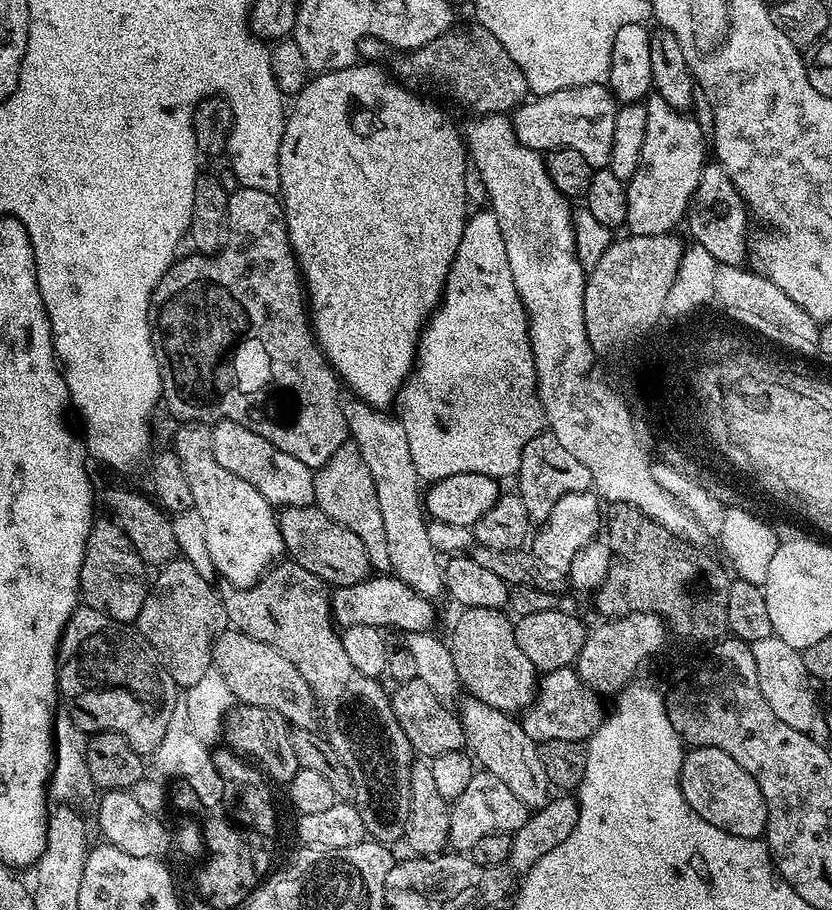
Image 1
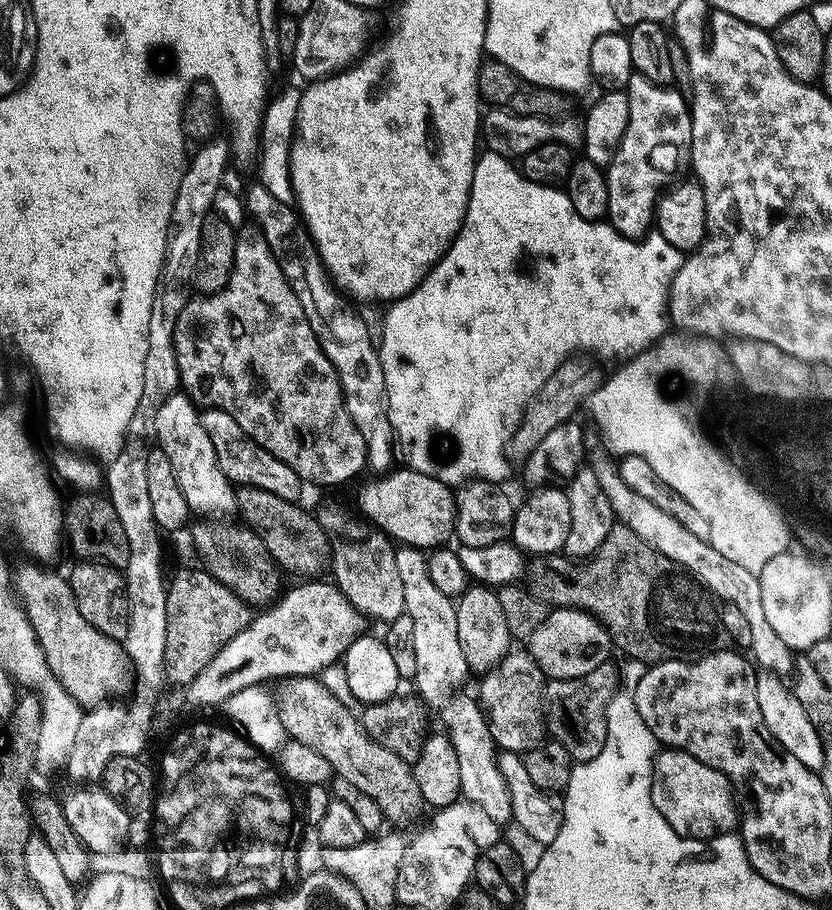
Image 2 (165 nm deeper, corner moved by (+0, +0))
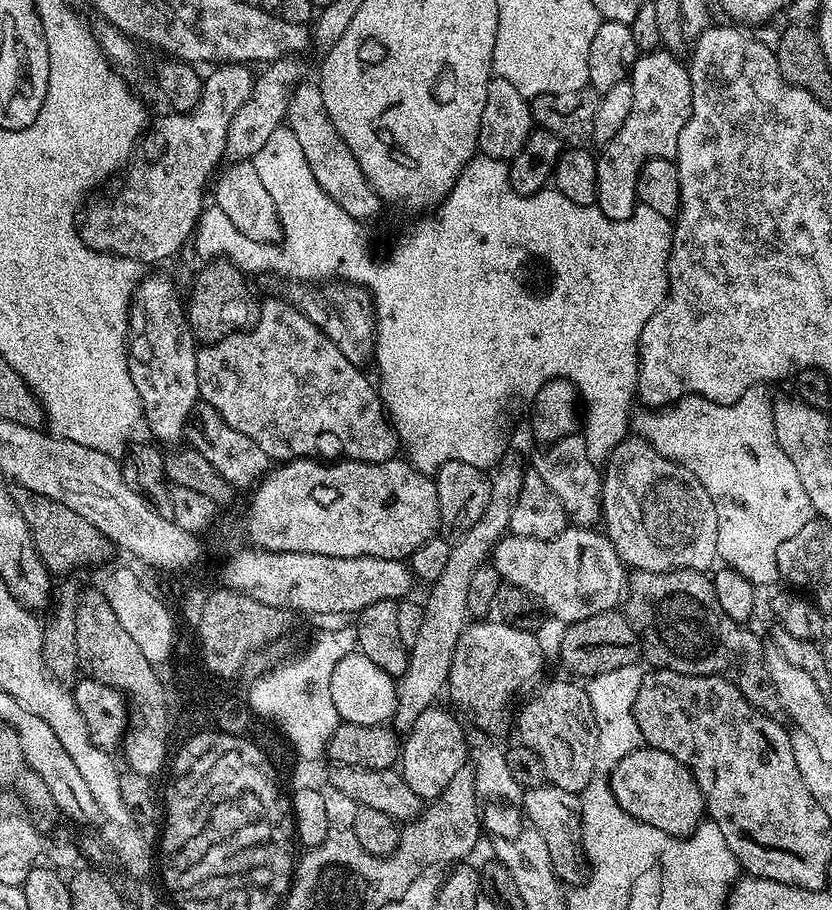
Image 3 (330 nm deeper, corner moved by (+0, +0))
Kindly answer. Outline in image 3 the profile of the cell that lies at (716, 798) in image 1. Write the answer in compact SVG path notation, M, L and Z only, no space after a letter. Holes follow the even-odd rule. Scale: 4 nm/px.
M637 750L626 754L615 761L612 767L610 787L618 806L644 824L654 826L658 830L667 832L669 836L686 837L695 832L702 823L702 797L700 788L692 779L692 772L682 766L682 762L675 760L670 754L655 750Z

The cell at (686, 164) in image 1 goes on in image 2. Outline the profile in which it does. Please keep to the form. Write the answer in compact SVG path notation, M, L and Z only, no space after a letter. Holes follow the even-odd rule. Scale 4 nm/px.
M633 74L626 85L628 101L632 107L632 120L624 143L611 164L607 165L608 178L608 215L609 224L626 238L639 240L648 235L656 219L656 206L662 193L673 183L672 176L679 177L683 168L692 163L692 110L689 101L676 86L658 84L656 81L639 74Z

